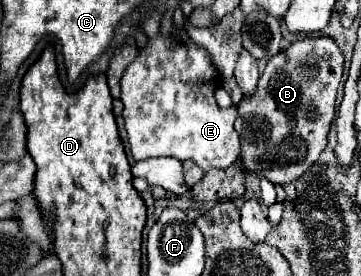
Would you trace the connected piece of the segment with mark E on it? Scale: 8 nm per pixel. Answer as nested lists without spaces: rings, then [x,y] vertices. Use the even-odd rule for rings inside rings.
[[[157,37],[151,39],[145,49],[139,51],[139,57],[127,67],[121,79],[121,101],[125,105],[123,119],[129,135],[131,155],[135,161],[149,157],[177,157],[183,161],[193,161],[205,173],[211,169],[227,169],[241,159],[241,143],[235,131],[237,107],[221,109],[213,97],[215,87],[219,85],[219,75],[211,63],[211,57],[197,47],[193,41],[179,45],[173,39]]]

